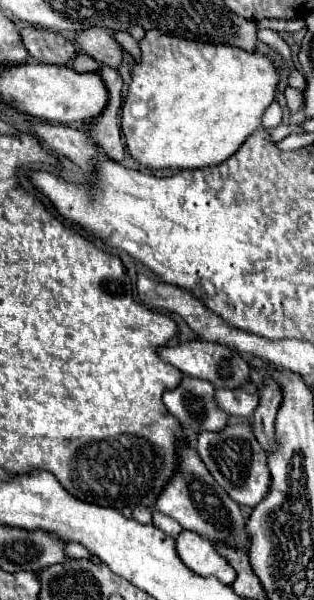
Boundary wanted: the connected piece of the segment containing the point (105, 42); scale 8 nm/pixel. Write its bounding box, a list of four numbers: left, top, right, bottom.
[77,27,123,67]

